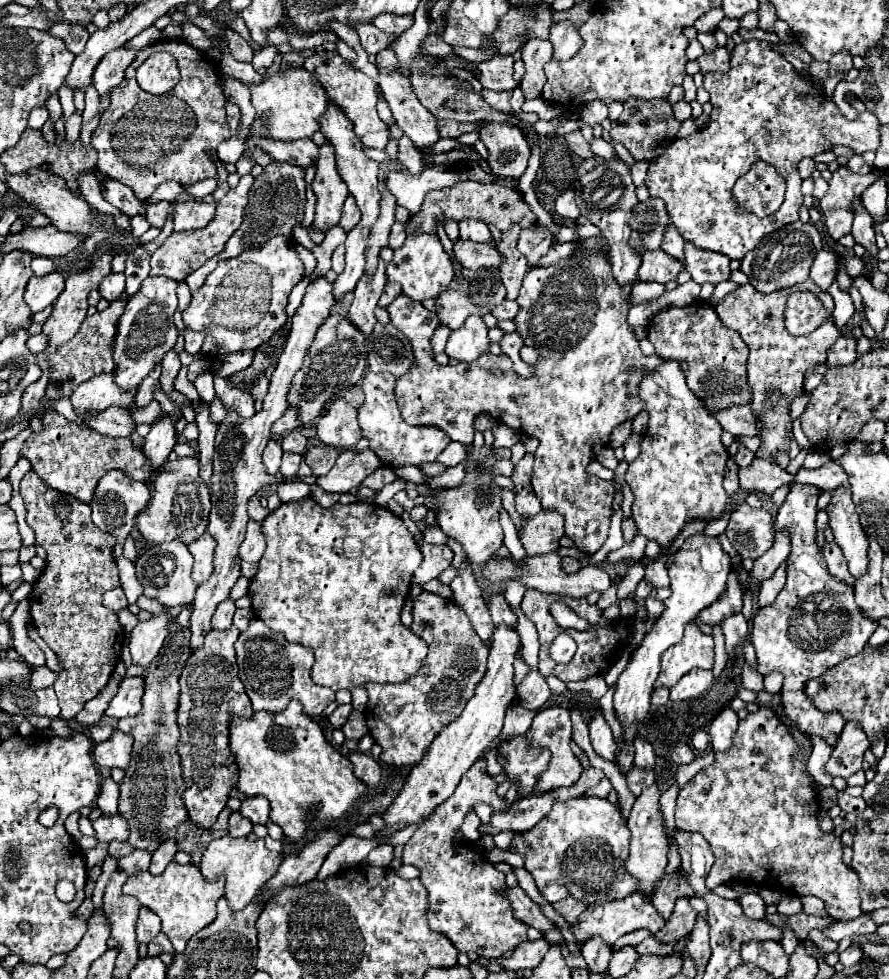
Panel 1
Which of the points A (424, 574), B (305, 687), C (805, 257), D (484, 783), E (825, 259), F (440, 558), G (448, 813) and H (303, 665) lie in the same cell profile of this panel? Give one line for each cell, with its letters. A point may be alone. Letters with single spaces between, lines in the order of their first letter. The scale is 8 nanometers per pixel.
A F
B H
C
D G
E

